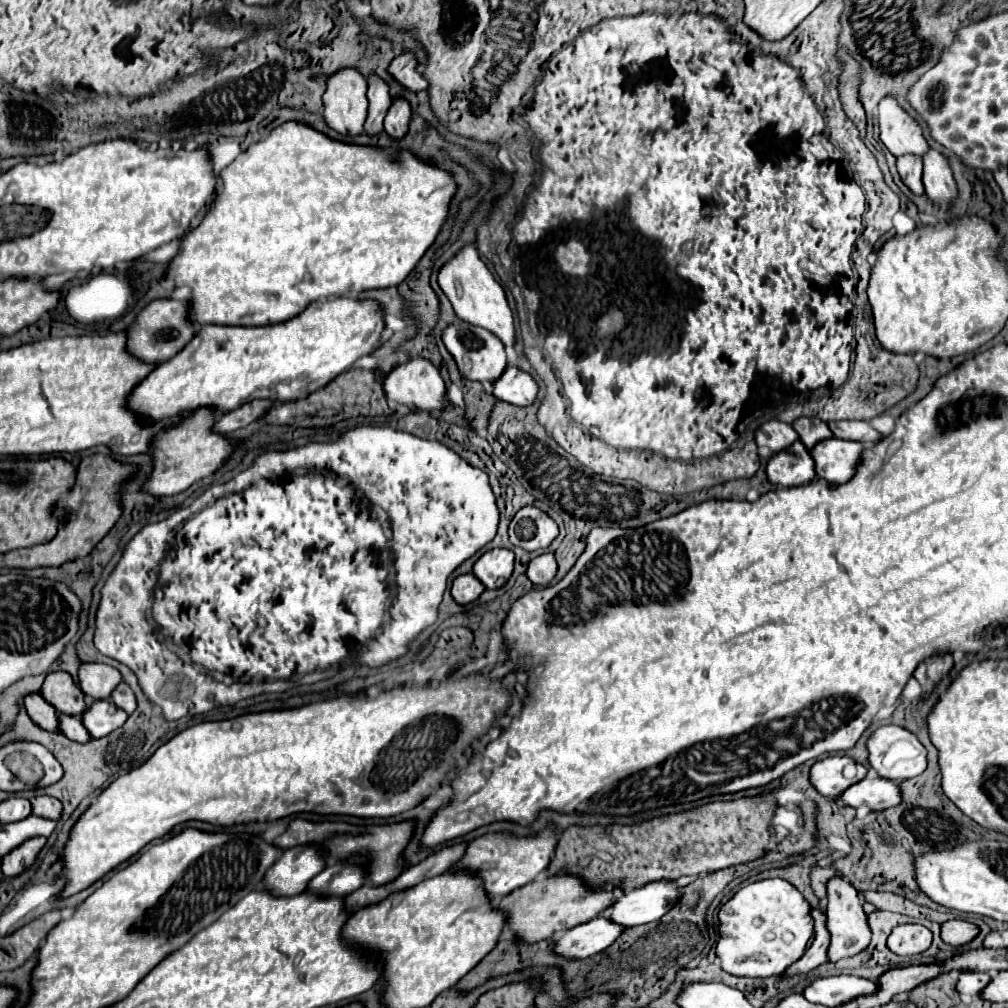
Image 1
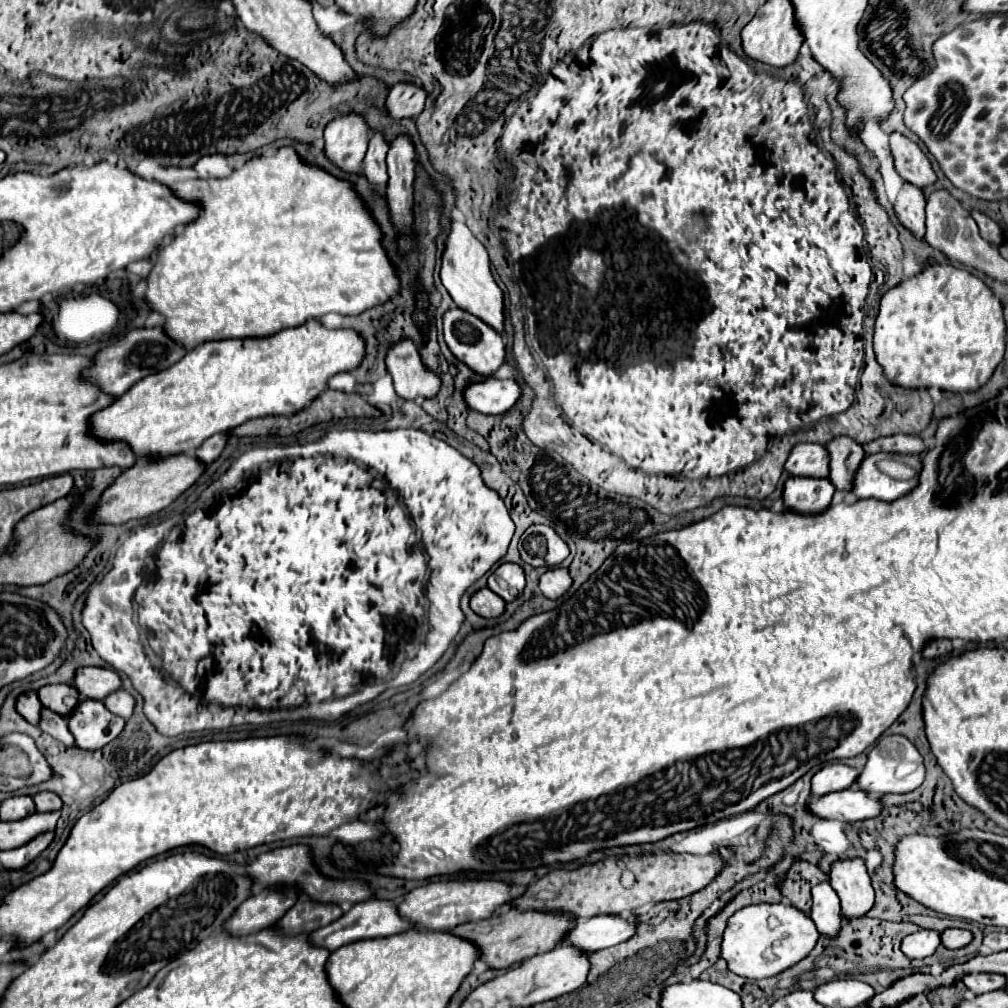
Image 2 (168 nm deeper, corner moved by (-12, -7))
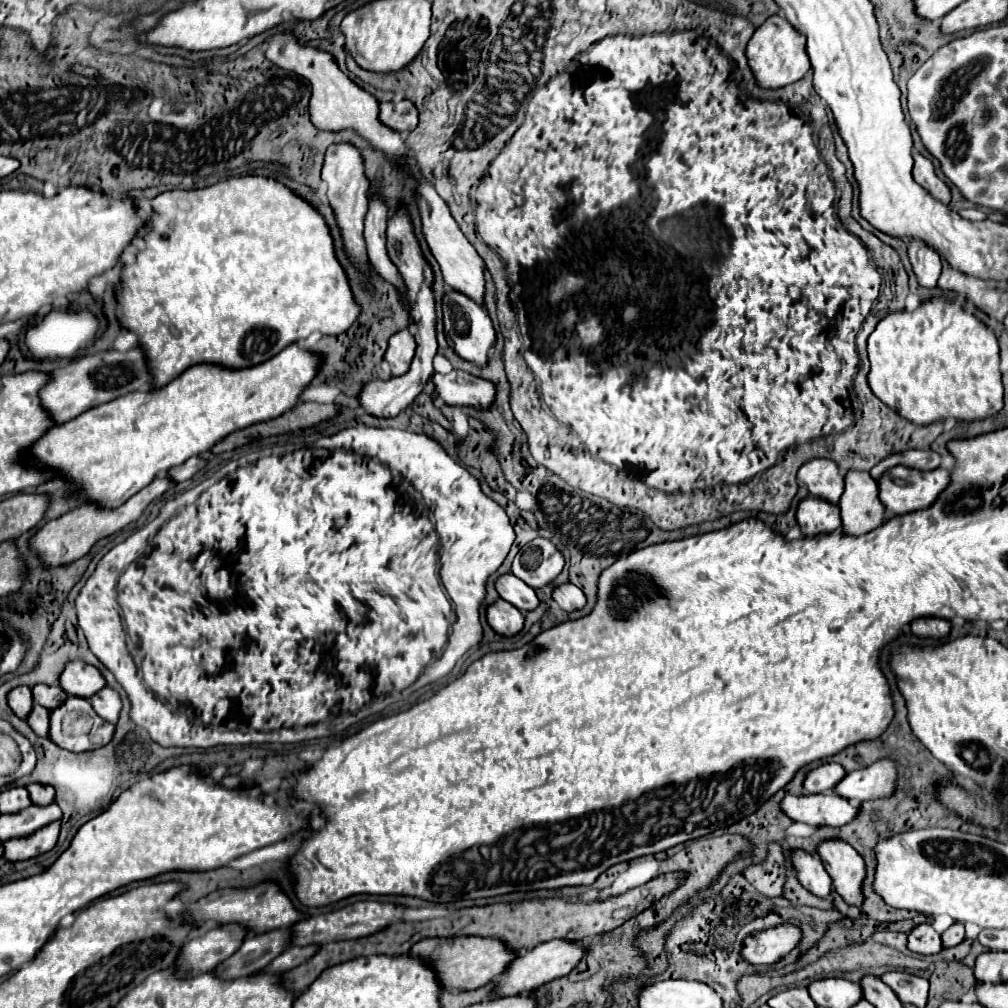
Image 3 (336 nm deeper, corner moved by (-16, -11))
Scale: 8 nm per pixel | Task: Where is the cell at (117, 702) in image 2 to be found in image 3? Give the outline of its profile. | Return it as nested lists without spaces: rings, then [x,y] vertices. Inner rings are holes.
[[[104,687],[102,691],[98,691],[92,699],[90,699],[90,703],[92,703],[92,707],[94,707],[94,711],[102,717],[102,719],[106,719],[106,721],[110,721],[110,723],[118,723],[118,717],[120,717],[120,709],[122,709],[122,699],[120,699],[120,695],[112,689],[112,687]]]

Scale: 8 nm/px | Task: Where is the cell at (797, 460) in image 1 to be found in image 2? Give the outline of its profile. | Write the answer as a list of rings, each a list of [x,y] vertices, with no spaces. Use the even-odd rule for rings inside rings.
[[[790,477],[784,485],[784,505],[792,513],[818,515],[830,507],[834,491],[828,479]]]

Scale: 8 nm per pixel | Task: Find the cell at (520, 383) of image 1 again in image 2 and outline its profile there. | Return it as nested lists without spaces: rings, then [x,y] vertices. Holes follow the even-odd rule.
[[[488,377],[478,383],[468,383],[464,399],[470,409],[484,415],[500,415],[508,411],[520,397],[520,387],[514,379]]]

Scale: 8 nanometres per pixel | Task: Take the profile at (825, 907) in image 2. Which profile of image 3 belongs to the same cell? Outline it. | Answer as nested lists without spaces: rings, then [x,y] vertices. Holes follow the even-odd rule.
[[[794,851],[792,863],[798,869],[798,881],[816,897],[830,899],[832,895],[832,879],[826,873],[822,861],[818,855],[810,855],[806,851]]]

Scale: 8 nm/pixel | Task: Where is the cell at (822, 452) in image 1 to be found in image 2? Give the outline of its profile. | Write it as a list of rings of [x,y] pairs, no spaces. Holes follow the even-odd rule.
[[[876,453],[870,457],[864,457],[864,463],[860,463],[860,471],[856,473],[856,487],[852,493],[860,499],[880,499],[880,501],[896,501],[904,495],[908,495],[916,485],[916,477],[902,481],[902,479],[892,479],[886,473],[882,473],[876,463],[882,459],[898,459],[914,467],[916,471],[922,469],[922,457],[920,455],[892,455],[892,453]]]

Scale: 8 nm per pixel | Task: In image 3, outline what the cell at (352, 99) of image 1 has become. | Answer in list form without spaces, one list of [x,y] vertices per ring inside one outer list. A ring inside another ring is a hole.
[[[350,143],[330,145],[326,149],[326,155],[324,155],[322,179],[328,185],[328,201],[334,207],[336,221],[338,221],[340,233],[344,237],[346,249],[350,251],[350,255],[358,263],[366,263],[368,255],[366,255],[366,243],[364,243],[364,237],[362,237],[362,229],[364,229],[364,215],[368,211],[368,187],[370,187],[370,181],[368,181],[368,177],[364,173],[364,159],[362,159],[360,151]]]

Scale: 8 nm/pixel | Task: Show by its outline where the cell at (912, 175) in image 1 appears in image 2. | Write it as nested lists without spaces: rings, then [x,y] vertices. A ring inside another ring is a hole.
[[[904,183],[894,203],[894,213],[900,225],[904,225],[916,239],[924,237],[924,207],[926,207],[924,193],[918,187]]]

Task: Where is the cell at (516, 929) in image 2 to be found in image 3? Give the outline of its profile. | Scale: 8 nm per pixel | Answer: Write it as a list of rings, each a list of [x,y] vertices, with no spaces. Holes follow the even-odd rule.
[[[464,935],[464,937],[426,937],[418,941],[412,949],[412,955],[418,955],[422,959],[428,959],[436,971],[440,983],[450,989],[450,987],[460,987],[460,989],[478,989],[482,985],[488,985],[492,979],[496,979],[504,969],[508,969],[508,963],[516,959],[516,951],[504,951],[502,943],[496,943],[496,939],[480,939],[474,935]]]

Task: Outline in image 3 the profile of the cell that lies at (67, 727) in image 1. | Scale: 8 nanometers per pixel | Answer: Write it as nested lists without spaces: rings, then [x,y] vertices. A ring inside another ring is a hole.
[[[34,705],[34,709],[32,709],[32,713],[28,715],[28,719],[26,719],[26,723],[32,727],[32,731],[36,731],[36,735],[40,735],[40,737],[50,737],[48,735],[48,709],[46,707],[42,707],[42,705]]]

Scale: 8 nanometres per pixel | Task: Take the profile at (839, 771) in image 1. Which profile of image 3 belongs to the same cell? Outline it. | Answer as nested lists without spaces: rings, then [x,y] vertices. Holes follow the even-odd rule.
[[[824,763],[810,771],[804,779],[806,793],[826,793],[832,791],[838,783],[838,779],[844,779],[846,769],[838,763]]]

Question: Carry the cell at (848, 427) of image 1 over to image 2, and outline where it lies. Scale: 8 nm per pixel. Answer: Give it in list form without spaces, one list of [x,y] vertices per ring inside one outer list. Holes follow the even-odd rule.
[[[892,435],[892,437],[884,437],[884,439],[876,439],[876,443],[868,443],[864,445],[866,455],[874,455],[880,451],[886,453],[900,453],[900,455],[924,455],[928,451],[928,447],[924,445],[924,441],[920,437],[914,435]]]

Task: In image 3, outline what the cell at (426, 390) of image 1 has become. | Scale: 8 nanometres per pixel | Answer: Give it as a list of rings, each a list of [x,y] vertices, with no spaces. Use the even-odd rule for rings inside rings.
[[[402,329],[396,335],[392,335],[384,359],[388,361],[394,377],[400,377],[410,369],[414,353],[416,353],[416,343],[412,339],[410,329]]]

